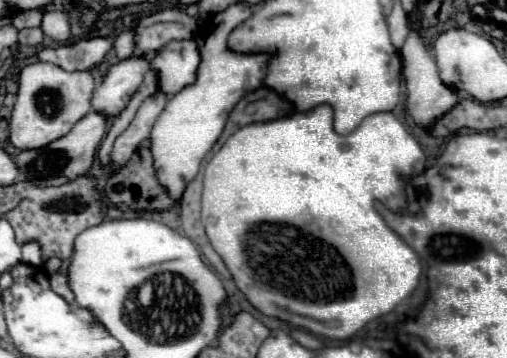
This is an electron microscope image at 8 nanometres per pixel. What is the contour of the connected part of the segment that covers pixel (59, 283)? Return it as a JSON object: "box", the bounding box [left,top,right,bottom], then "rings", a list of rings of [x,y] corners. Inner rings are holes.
{"box":[49,274,73,306],"rings":[[[51,274],[49,276],[49,282],[51,282],[51,288],[61,296],[61,298],[67,298],[67,302],[71,302],[71,306],[73,306],[73,292],[69,290],[69,286],[67,286],[67,276],[63,276],[63,274]]]}

